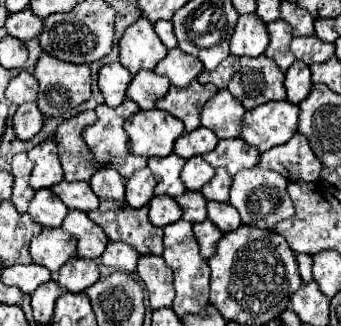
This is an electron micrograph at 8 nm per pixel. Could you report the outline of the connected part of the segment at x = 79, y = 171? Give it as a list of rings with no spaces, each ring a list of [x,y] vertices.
[[[86,110],[58,124],[54,140],[58,146],[58,156],[64,168],[66,182],[74,182],[74,180],[88,182],[90,176],[94,176],[94,172],[100,168],[100,164],[94,160],[90,148],[82,138],[82,130],[94,124],[94,120],[96,120],[96,112]]]

